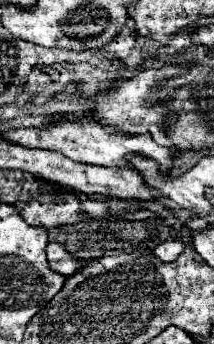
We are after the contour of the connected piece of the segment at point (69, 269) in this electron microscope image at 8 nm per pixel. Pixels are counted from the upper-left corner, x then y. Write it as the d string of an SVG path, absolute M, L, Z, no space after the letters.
M48 244L46 246L46 258L52 272L58 272L62 276L72 276L78 268L78 260L74 260L60 244Z

